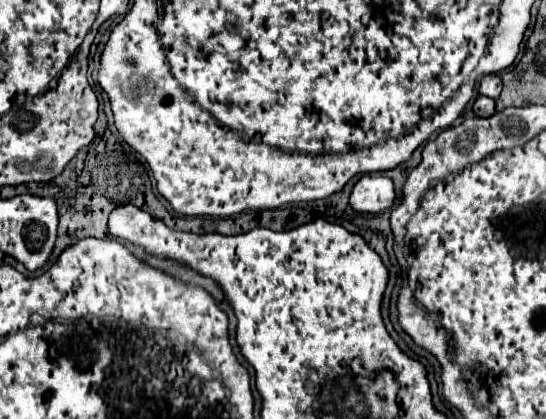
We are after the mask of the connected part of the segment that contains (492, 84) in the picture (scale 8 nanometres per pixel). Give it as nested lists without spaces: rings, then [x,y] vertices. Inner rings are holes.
[[[498,74],[484,76],[482,82],[480,82],[478,92],[480,92],[482,96],[488,96],[488,98],[496,100],[496,98],[500,96],[500,92],[502,92],[502,80],[500,80],[500,76],[498,76]]]

